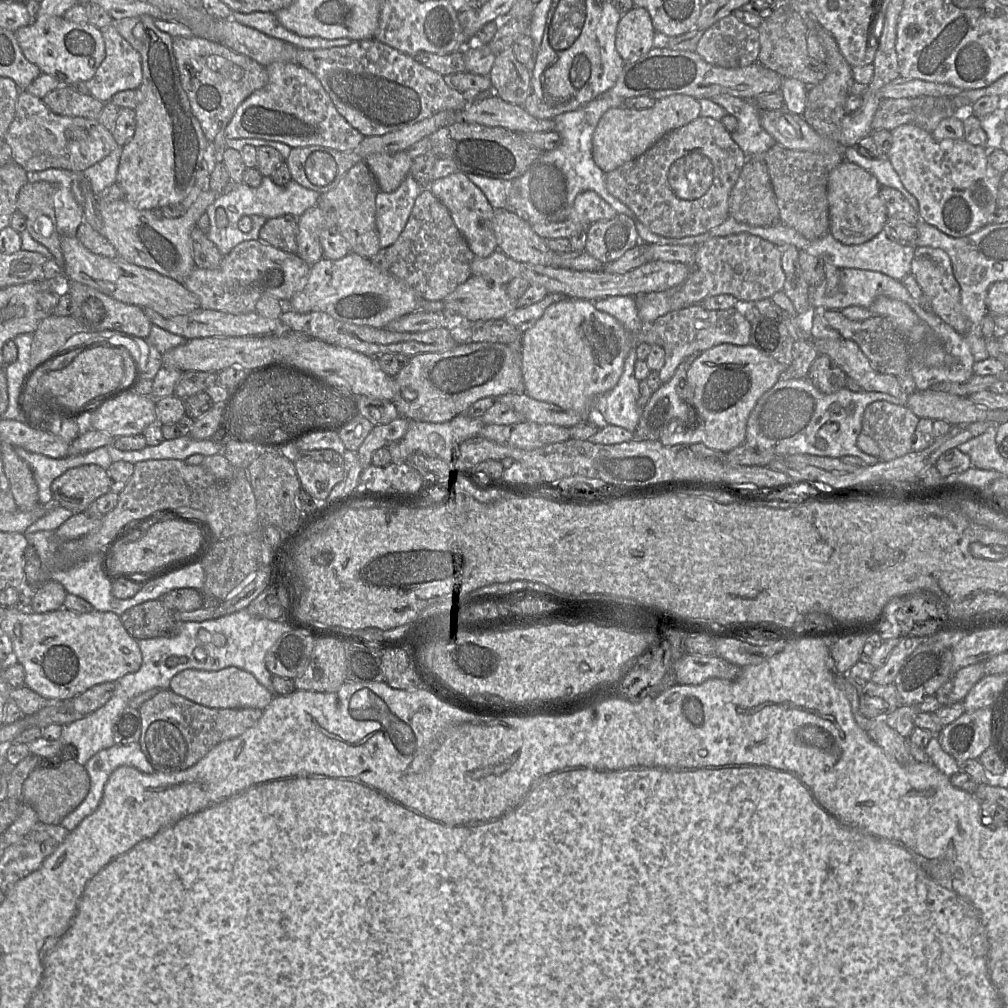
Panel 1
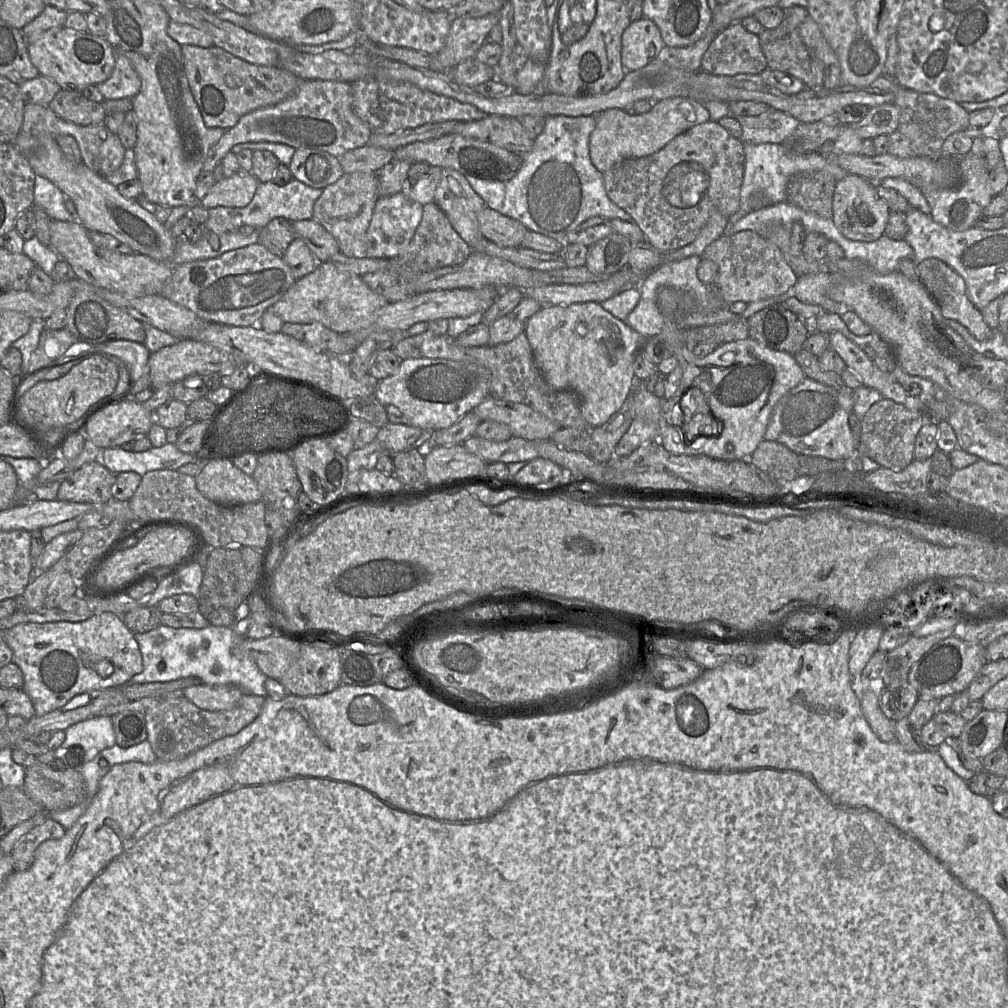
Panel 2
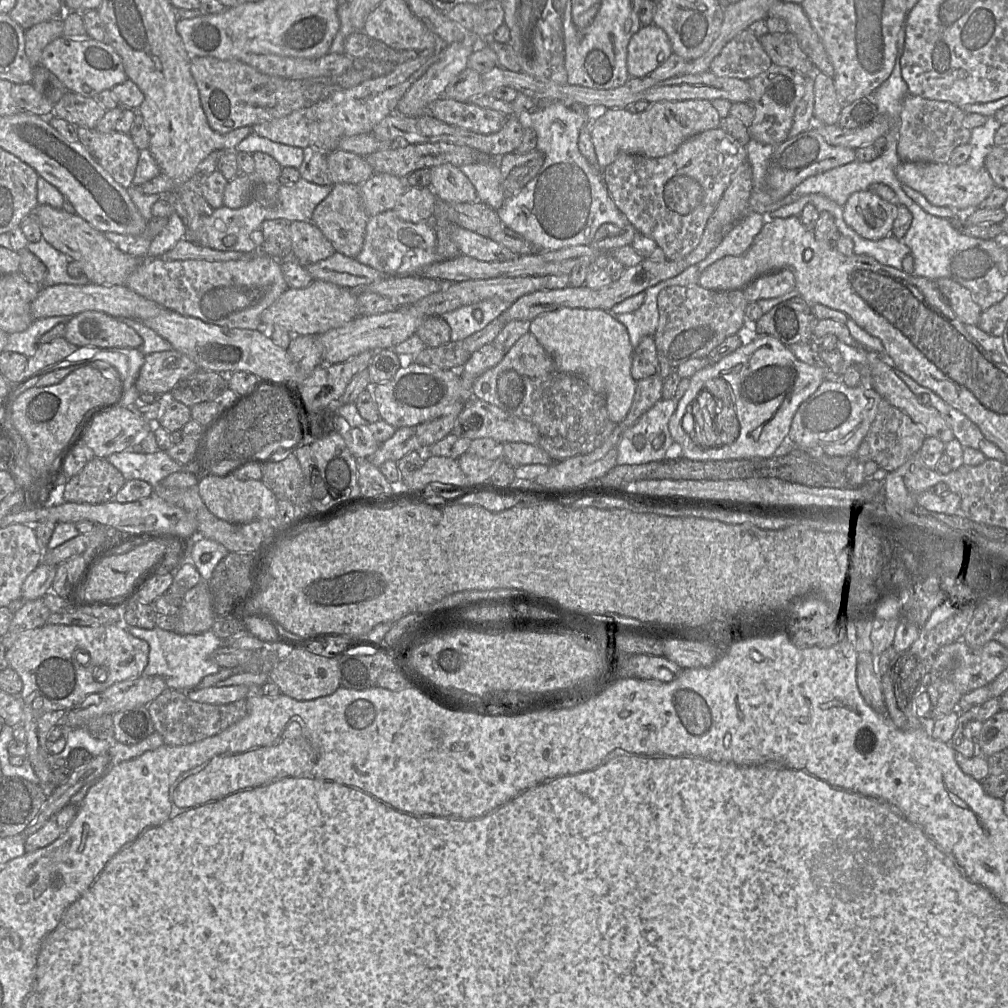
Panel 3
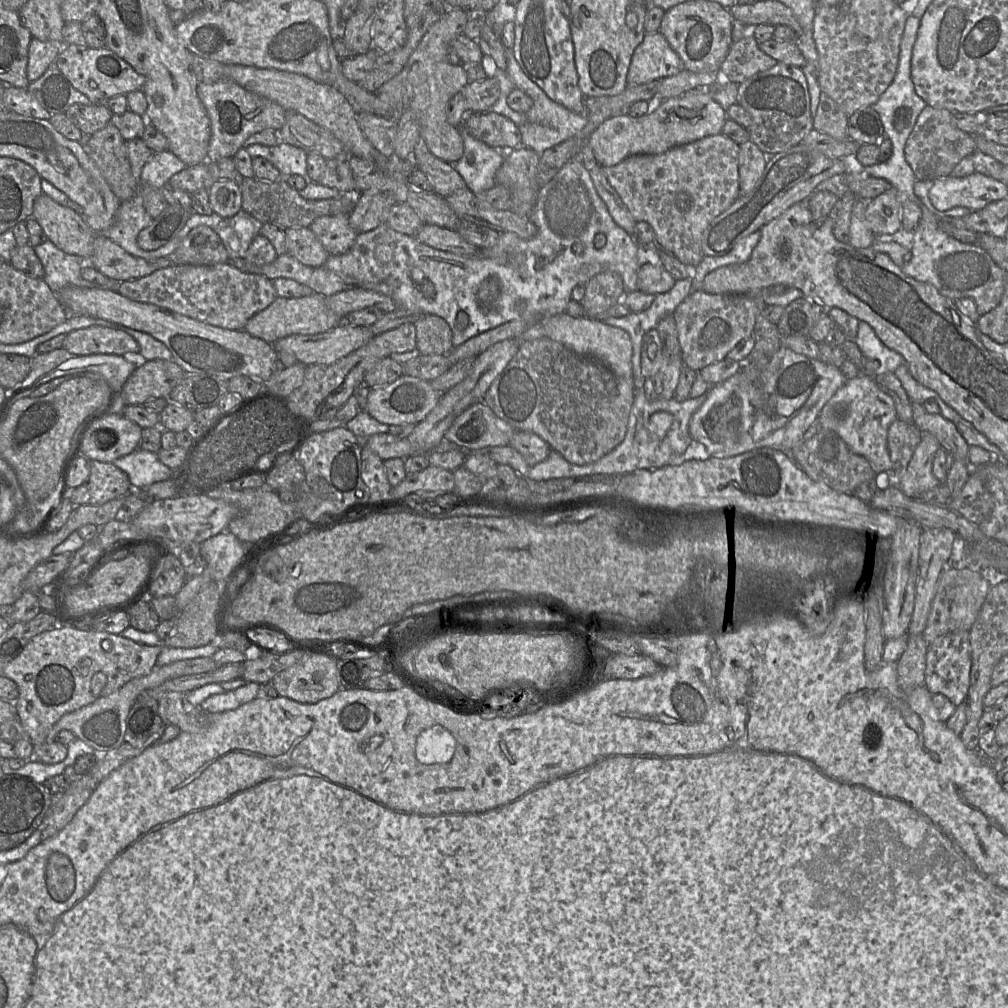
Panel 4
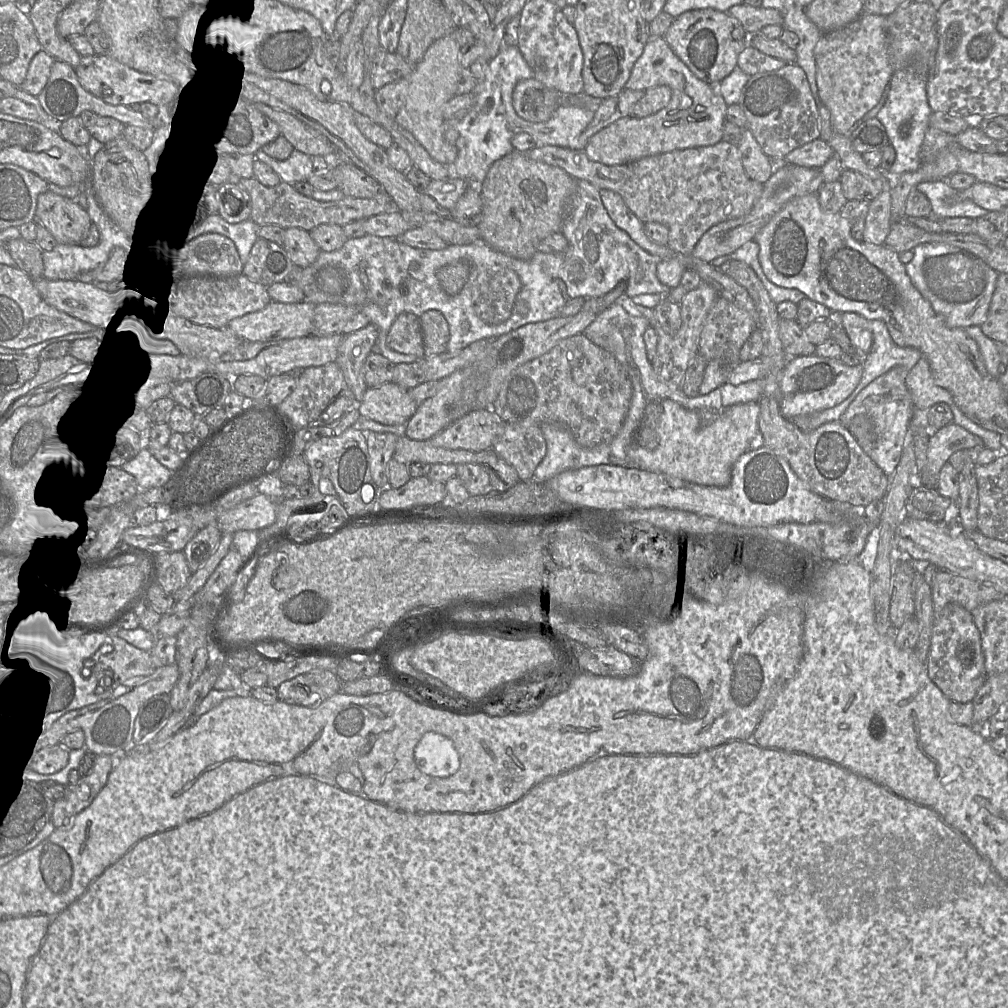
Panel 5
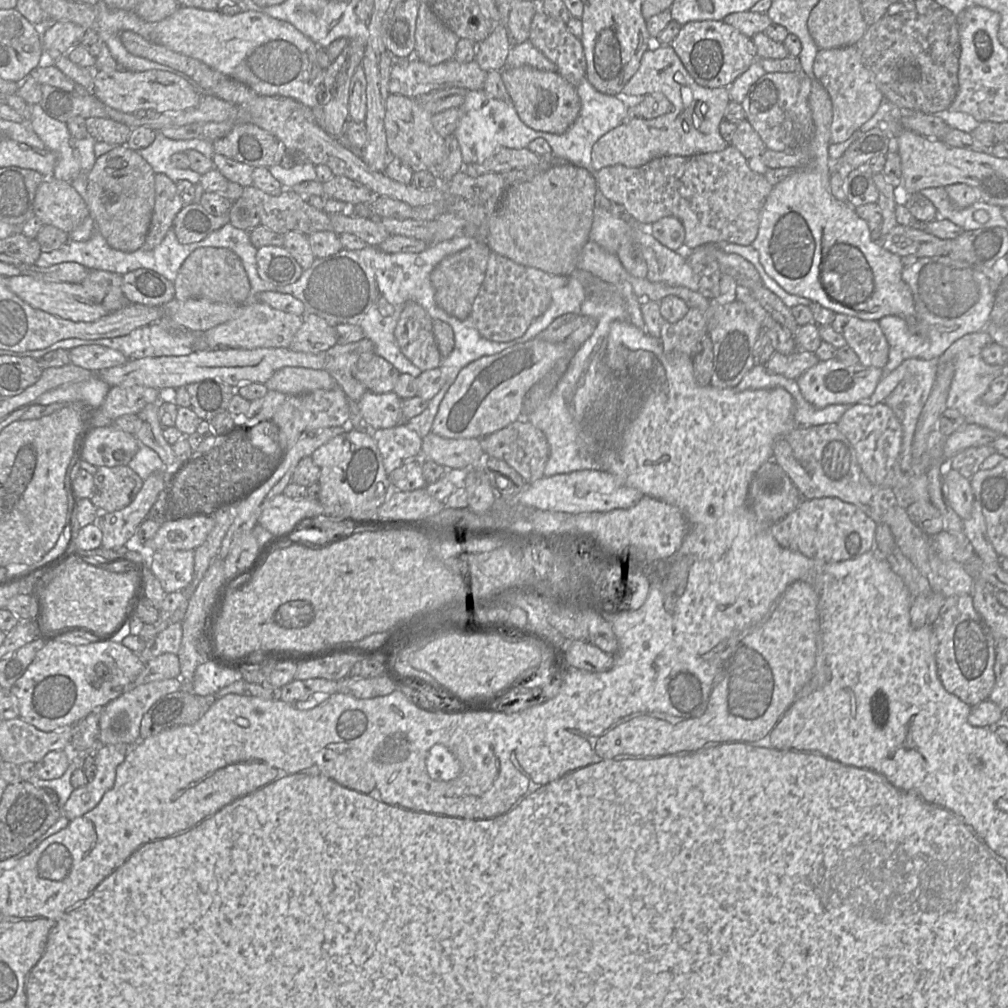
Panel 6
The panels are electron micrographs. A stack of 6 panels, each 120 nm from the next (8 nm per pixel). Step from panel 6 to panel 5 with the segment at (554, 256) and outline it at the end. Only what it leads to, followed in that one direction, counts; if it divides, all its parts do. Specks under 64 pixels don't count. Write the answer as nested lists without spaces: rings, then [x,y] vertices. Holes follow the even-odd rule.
[[[511,152],[490,167],[480,185],[483,205],[478,224],[480,239],[503,254],[521,260],[530,259],[538,251],[537,245],[543,239],[560,232],[564,204],[575,192],[576,187],[577,180],[563,169],[535,161],[525,153]]]

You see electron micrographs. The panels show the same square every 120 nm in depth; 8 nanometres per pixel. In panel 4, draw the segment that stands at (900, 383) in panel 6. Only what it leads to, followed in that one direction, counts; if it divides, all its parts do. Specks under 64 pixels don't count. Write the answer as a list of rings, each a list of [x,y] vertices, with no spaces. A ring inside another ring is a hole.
[[[858,375],[847,380],[822,408],[817,421],[821,429],[834,431],[849,447],[863,456],[878,474],[891,471],[892,463],[887,446],[890,425],[897,419],[894,401],[871,377]]]

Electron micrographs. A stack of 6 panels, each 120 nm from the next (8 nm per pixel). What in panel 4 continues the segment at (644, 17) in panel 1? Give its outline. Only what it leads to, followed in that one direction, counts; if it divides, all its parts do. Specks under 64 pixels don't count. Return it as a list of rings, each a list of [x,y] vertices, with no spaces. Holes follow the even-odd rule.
[[[660,32],[646,33],[633,52],[627,86],[662,80],[684,69],[683,61]]]

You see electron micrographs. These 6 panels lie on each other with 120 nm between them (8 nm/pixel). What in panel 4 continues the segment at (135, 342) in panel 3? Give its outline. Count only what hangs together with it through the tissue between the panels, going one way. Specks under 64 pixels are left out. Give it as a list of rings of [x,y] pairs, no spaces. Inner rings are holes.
[[[92,325],[71,331],[63,348],[77,356],[92,354],[117,354],[138,358],[140,346],[128,333],[110,327]]]

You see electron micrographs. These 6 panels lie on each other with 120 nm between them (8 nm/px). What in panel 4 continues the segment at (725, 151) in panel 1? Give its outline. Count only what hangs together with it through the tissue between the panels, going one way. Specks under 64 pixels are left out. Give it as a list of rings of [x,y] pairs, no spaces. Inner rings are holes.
[[[717,134],[677,146],[662,154],[632,155],[614,166],[602,167],[602,171],[635,221],[644,221],[653,228],[656,245],[682,264],[695,267],[703,257],[701,240],[704,230],[740,196],[739,153],[740,146],[735,141]]]

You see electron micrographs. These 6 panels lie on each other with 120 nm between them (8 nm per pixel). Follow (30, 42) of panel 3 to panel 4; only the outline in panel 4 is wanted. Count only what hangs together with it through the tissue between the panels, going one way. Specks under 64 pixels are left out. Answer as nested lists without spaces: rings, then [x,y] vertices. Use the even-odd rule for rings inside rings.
[[[32,38],[29,45],[27,65],[27,79],[30,83],[39,79],[48,67],[52,63],[55,63],[64,45],[64,42],[42,42],[36,38]]]

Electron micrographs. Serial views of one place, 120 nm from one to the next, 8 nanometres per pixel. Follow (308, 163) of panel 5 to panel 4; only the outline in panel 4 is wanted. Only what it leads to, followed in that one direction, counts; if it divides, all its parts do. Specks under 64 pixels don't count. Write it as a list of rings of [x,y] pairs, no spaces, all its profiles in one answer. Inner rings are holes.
[[[281,141],[275,146],[251,144],[245,147],[249,155],[262,157],[271,162],[282,177],[290,175],[307,176],[307,152],[299,147]]]

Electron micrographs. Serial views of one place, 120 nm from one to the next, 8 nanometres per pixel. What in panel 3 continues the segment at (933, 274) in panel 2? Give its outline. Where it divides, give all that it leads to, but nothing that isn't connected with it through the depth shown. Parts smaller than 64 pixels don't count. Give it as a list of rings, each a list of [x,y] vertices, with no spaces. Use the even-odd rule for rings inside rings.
[[[949,278],[934,282],[958,319],[965,325],[977,325],[982,309],[973,300],[970,290]]]

